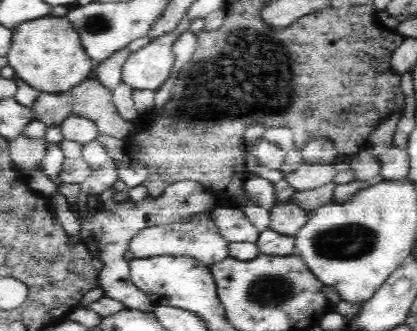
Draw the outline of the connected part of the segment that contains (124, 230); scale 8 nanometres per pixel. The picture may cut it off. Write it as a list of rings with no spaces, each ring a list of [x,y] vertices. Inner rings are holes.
[[[183,179],[169,184],[156,198],[147,196],[139,202],[131,199],[124,202],[107,201],[103,211],[95,216],[85,216],[80,222],[81,243],[91,256],[103,264],[100,273],[100,287],[104,295],[120,301],[123,307],[153,312],[156,306],[147,294],[139,289],[130,278],[129,260],[124,256],[129,250],[130,241],[140,232],[154,225],[164,226],[169,223],[192,220],[193,213],[205,211],[215,206],[214,194],[200,181]]]

